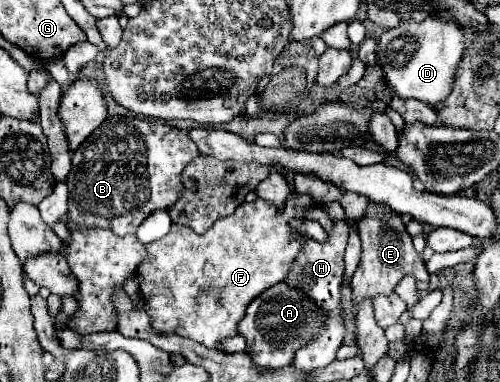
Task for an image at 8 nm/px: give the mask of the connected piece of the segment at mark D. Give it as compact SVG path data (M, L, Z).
M429 16L423 22L407 20L393 30L385 30L377 44L377 58L389 86L397 90L401 98L417 98L435 106L449 96L463 50L461 26L453 20Z

